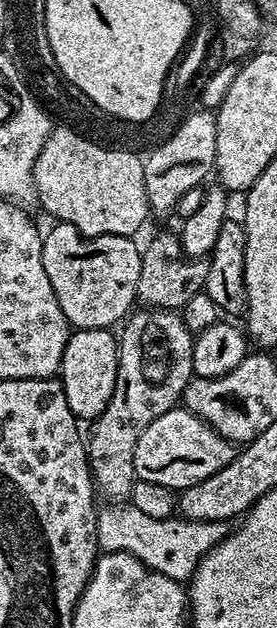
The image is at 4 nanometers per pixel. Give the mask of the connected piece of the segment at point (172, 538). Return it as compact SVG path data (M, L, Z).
M105 504L97 512L97 545L102 551L135 556L149 570L171 576L171 580L182 584L192 578L199 560L230 532L229 522L204 522L180 516L155 520L155 516L146 516L132 504Z

